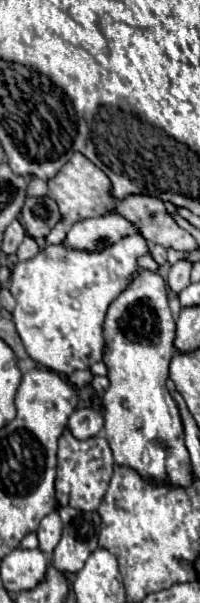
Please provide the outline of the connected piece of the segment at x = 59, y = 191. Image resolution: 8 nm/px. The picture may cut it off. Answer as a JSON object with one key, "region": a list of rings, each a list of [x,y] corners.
{"region":[[[74,154],[70,158],[70,162],[56,174],[56,178],[52,178],[48,182],[50,188],[50,198],[58,204],[60,214],[64,218],[64,222],[58,222],[52,232],[46,236],[46,244],[60,244],[66,238],[66,232],[72,228],[74,222],[78,220],[86,220],[86,218],[96,218],[96,216],[104,216],[106,212],[112,210],[112,202],[114,198],[110,196],[110,180],[108,176],[94,166],[90,160],[86,160],[82,154]]]}

